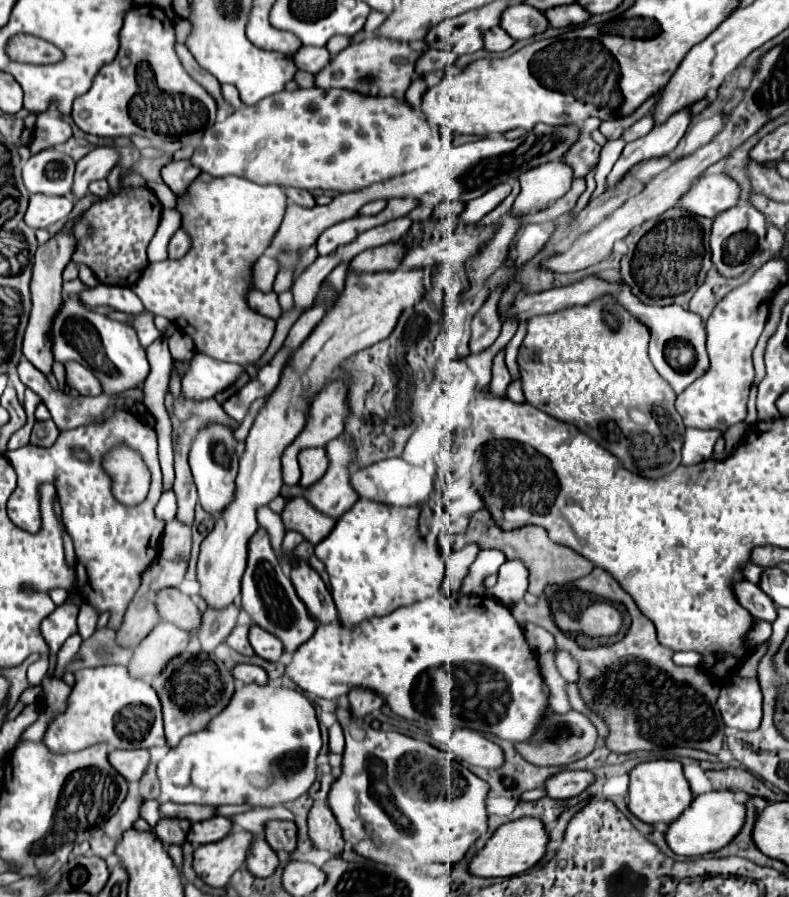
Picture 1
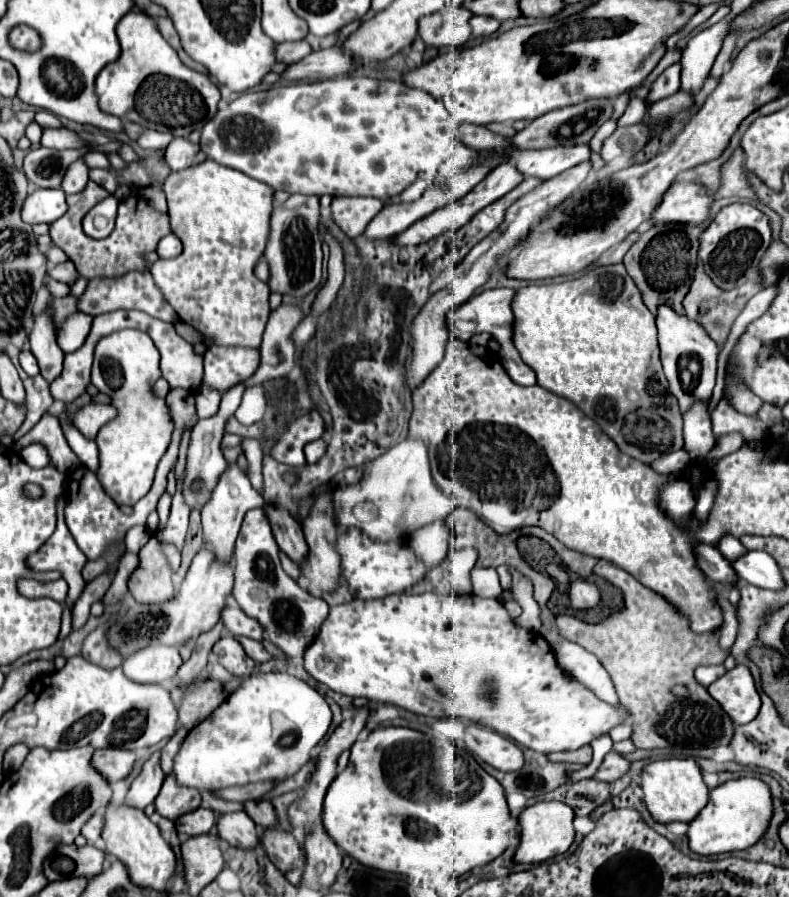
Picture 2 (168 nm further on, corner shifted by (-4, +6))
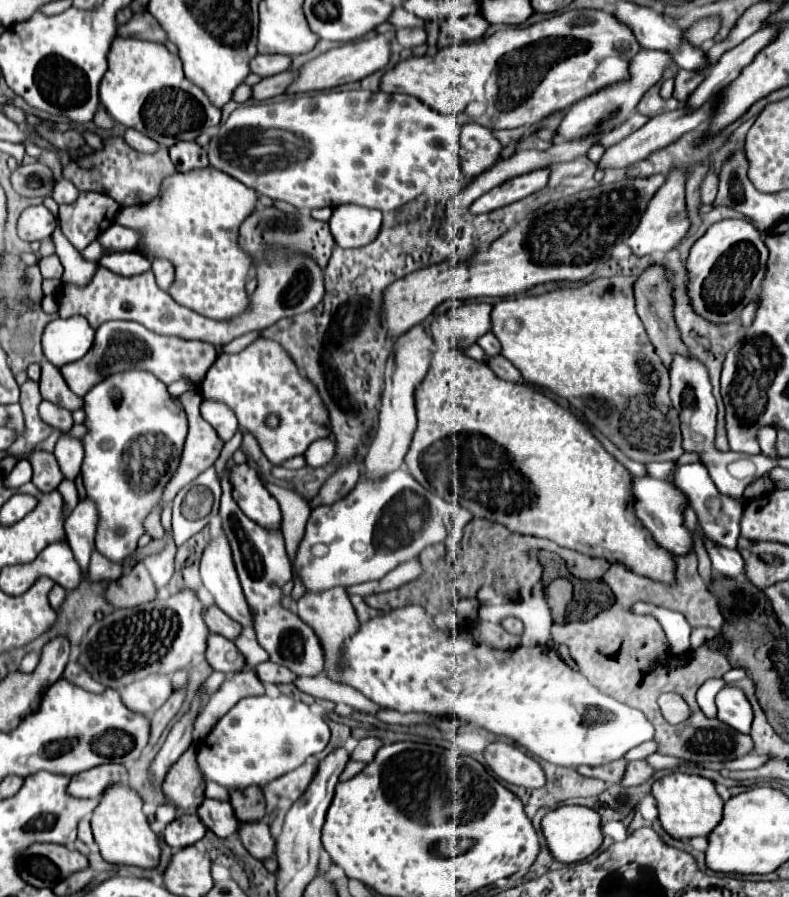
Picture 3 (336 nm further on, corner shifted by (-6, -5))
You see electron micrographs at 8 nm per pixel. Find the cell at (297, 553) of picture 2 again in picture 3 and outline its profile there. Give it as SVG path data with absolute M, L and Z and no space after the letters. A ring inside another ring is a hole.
M249 463L233 465L229 469L229 479L233 485L233 499L249 519L257 521L263 527L281 525L279 503L267 491L265 483Z

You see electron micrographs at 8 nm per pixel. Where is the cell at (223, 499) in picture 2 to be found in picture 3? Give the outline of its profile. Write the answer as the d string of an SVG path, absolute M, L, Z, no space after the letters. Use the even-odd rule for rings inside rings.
M225 535L213 539L205 549L201 559L201 581L207 587L207 591L213 595L215 605L221 611L225 611L243 629L253 629L251 609L241 591L231 561L231 547L227 545Z

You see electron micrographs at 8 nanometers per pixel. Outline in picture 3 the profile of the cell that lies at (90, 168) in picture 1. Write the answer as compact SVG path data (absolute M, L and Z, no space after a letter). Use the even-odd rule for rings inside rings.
M61 179L61 181L55 183L55 187L53 187L53 199L55 199L59 205L75 201L77 195L79 195L79 191L77 191L75 185L71 185L71 181L67 181L67 179Z

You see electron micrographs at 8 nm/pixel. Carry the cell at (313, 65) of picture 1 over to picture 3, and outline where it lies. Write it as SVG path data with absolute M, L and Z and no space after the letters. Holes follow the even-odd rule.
M255 55L249 61L251 73L261 75L261 77L269 77L269 75L287 71L289 65L291 65L291 57L287 55Z

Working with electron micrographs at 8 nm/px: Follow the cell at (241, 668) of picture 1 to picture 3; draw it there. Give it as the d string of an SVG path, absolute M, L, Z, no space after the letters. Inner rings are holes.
M211 633L207 637L205 657L215 671L223 671L227 675L237 673L245 667L245 661L243 661L241 653L237 651L237 647L233 645L233 641L227 641L225 637L219 637L215 633Z

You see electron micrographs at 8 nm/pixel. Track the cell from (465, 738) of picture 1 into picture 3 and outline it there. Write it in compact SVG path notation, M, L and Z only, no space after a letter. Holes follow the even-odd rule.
M495 741L485 751L485 761L489 769L503 781L539 789L547 783L545 771L541 769L539 761L529 757L517 745L509 745L505 741Z

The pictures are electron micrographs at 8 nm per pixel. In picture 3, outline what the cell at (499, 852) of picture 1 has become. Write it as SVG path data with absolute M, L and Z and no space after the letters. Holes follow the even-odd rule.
M563 805L549 811L543 817L543 833L553 857L561 863L577 863L591 857L603 843L601 831L601 815L595 809L581 805Z

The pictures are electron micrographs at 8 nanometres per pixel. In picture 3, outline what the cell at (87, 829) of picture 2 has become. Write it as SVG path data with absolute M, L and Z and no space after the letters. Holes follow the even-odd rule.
M83 817L79 821L79 827L77 829L79 829L79 839L85 845L89 845L91 851L97 851L97 845L95 845L95 839L93 839L93 833L91 833L91 825L89 825L89 817Z

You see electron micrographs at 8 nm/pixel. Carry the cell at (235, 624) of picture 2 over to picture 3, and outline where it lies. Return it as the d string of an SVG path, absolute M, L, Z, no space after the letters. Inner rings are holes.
M209 605L203 611L203 621L205 621L205 625L209 627L211 633L223 635L227 639L235 639L241 633L241 625L231 621L231 617L227 617L217 605Z

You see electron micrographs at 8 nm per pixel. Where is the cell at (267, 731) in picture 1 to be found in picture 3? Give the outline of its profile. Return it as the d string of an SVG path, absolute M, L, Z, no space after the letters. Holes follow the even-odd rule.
M257 695L257 697L245 697L241 699L207 735L205 741L201 741L197 749L197 761L203 769L203 777L217 781L223 787L235 787L245 789L249 785L263 785L265 781L273 781L293 769L297 769L309 755L317 755L325 749L329 743L329 727L323 721L323 717L311 713L309 705L303 701L297 701L289 695Z

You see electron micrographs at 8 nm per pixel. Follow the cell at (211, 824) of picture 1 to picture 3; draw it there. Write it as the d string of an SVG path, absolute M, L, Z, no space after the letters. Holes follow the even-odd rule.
M181 815L177 819L173 819L165 829L163 829L163 841L169 847L189 847L193 843L197 843L201 837L205 835L205 825L201 823L201 819L197 815Z

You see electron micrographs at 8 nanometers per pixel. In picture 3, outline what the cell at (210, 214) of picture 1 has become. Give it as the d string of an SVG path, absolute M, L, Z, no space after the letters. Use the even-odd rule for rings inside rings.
M215 167L195 169L187 173L173 173L163 179L159 197L137 207L123 207L117 213L117 221L123 227L139 231L141 239L137 251L143 257L163 257L169 259L175 267L175 281L169 289L169 295L183 307L197 311L199 315L211 319L231 319L243 313L249 307L249 297L245 293L245 279L251 267L251 257L243 253L237 245L237 229L243 223L243 217L257 207L257 193L237 179L231 179L227 173L217 171Z

